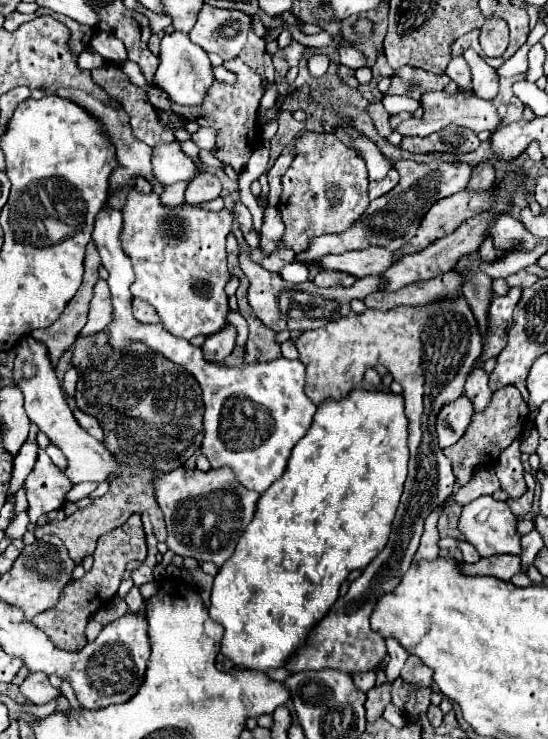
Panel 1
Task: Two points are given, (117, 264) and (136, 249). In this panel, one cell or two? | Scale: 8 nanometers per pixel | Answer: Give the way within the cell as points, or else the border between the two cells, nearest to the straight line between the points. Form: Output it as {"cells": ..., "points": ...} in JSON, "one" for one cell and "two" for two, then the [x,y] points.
{"cells":"two","points":[[122,226],[120,230],[120,244],[123,251],[127,254],[128,260],[131,260],[134,271],[134,281],[130,289]]}

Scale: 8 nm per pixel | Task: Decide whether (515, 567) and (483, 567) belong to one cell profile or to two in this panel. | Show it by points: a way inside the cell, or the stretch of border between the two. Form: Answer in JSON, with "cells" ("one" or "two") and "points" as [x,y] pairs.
{"cells":"one","points":[[499,569]]}

